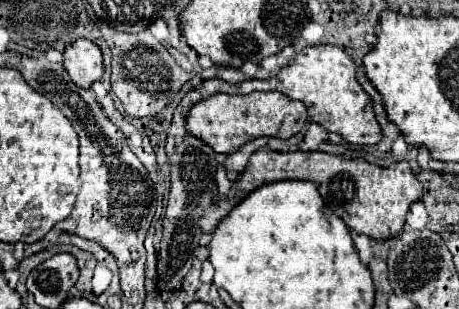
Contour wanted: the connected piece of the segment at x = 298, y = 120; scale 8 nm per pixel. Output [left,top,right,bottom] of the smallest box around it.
[186,91,308,153]

